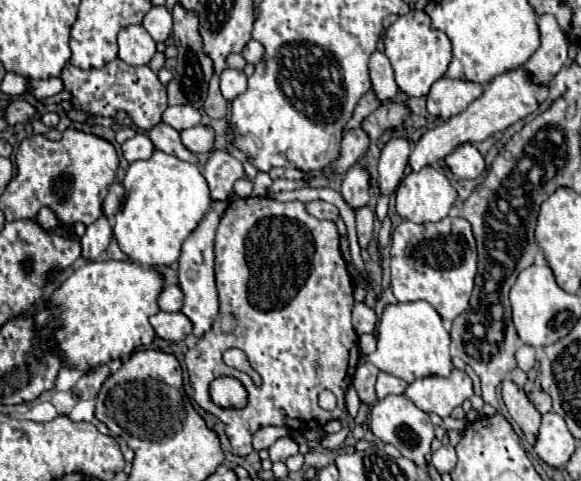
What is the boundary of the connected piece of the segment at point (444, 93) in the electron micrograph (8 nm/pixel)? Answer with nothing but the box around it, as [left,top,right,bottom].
[427,77,483,119]

